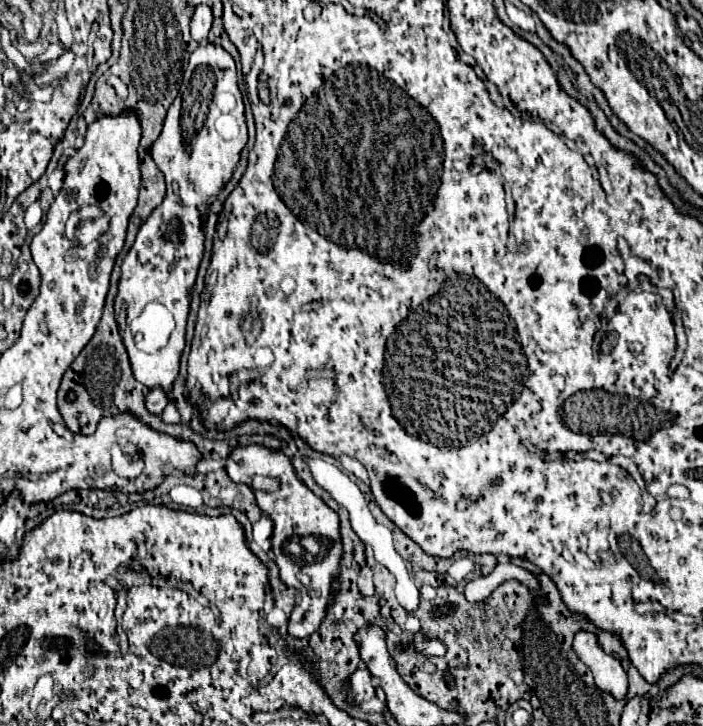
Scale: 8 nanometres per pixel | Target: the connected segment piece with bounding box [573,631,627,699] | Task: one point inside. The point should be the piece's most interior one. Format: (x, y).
(609, 675)

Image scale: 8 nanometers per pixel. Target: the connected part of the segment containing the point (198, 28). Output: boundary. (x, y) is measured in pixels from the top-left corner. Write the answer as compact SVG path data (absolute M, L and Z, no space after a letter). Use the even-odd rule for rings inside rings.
M197 9L195 17L193 17L193 23L191 23L191 37L195 41L205 39L209 29L211 29L211 21L213 21L213 15L211 15L209 9ZM199 15L203 15L203 19Z

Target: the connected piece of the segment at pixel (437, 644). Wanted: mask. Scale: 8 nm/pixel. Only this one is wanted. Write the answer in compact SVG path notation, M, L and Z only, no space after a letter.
M423 637L423 641L415 643L415 649L425 653L425 655L445 655L445 645L439 639Z

